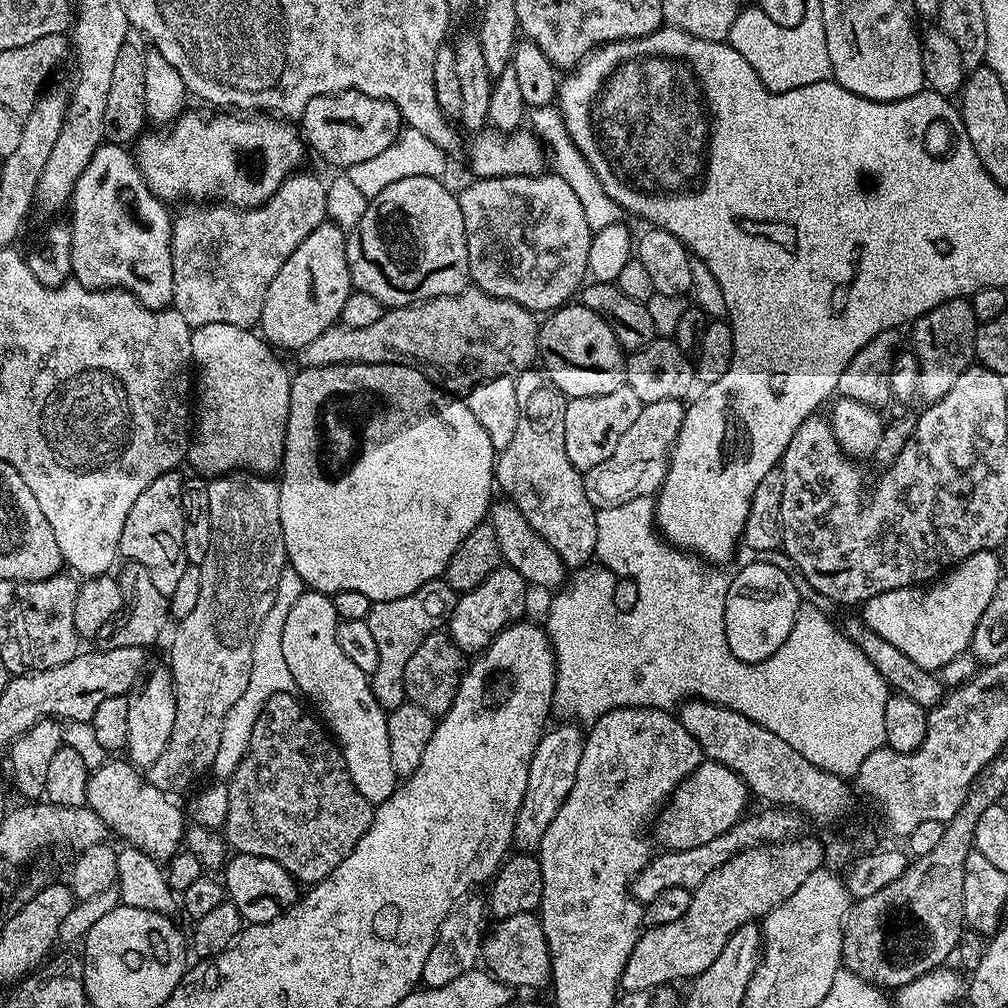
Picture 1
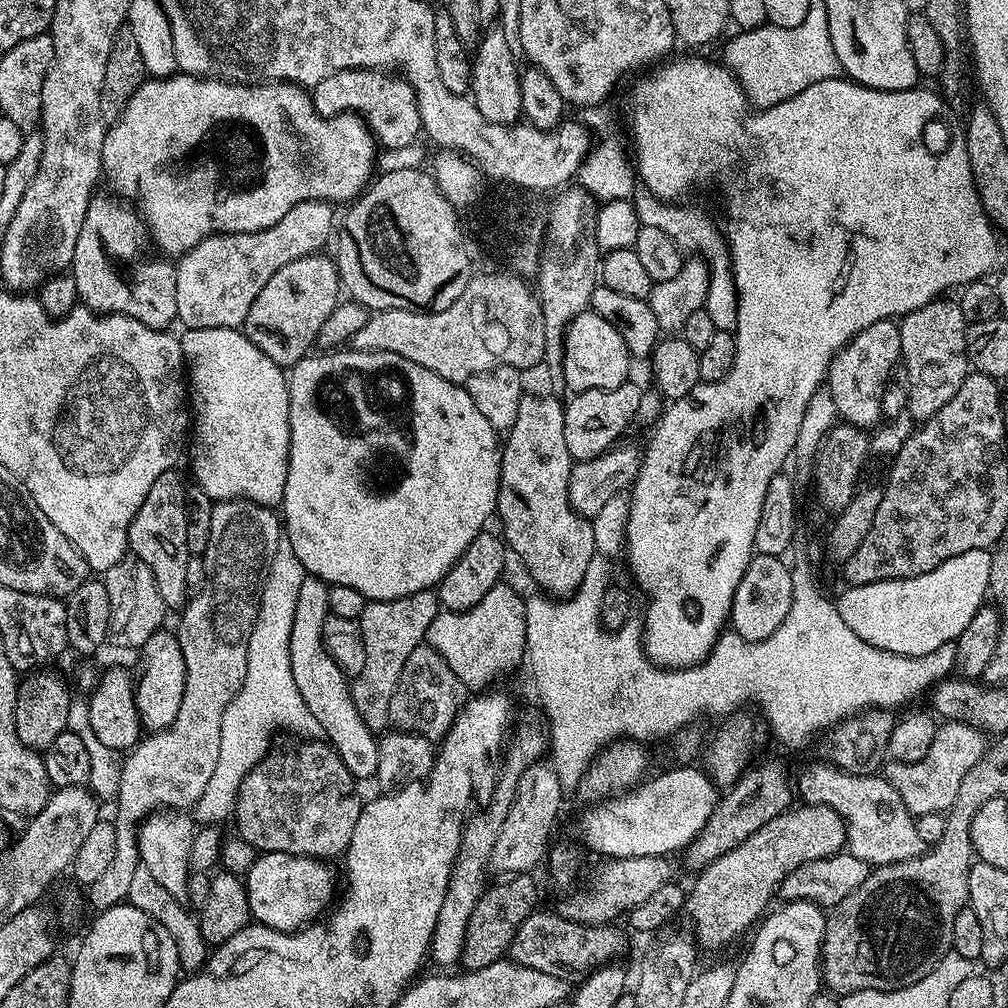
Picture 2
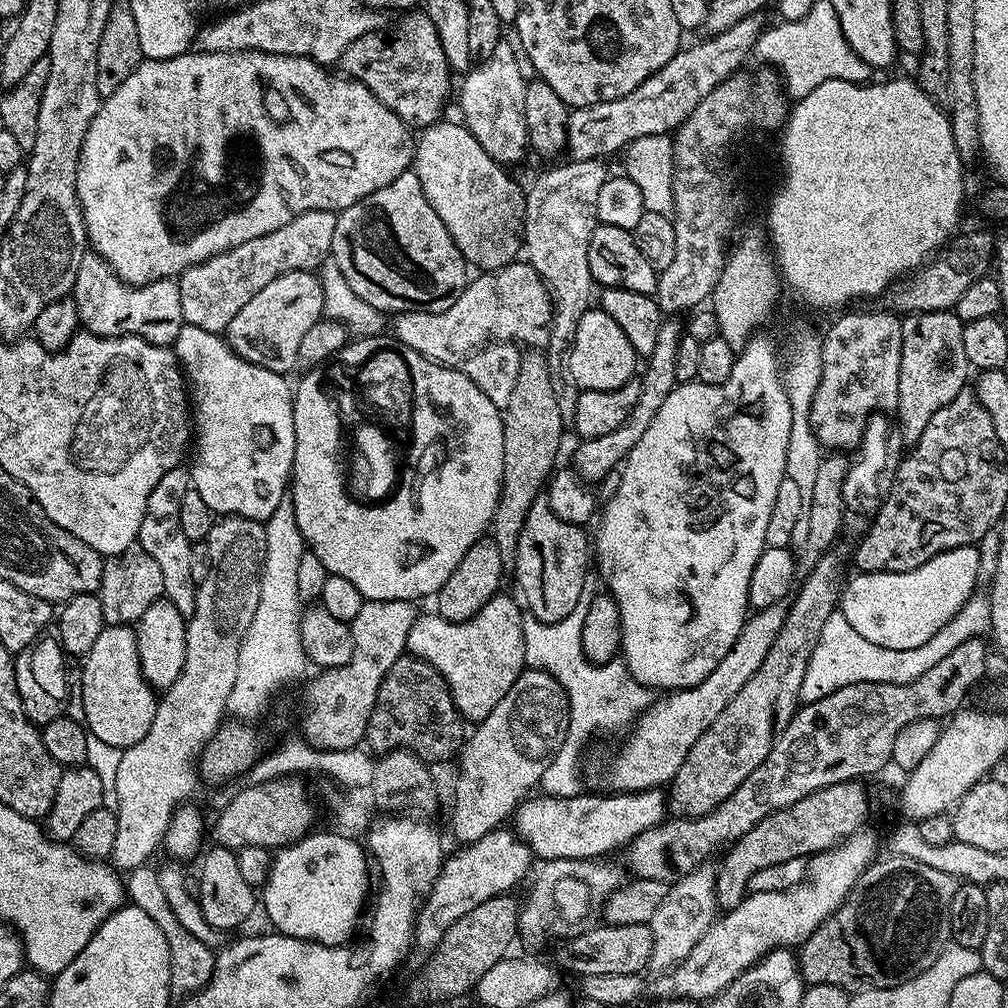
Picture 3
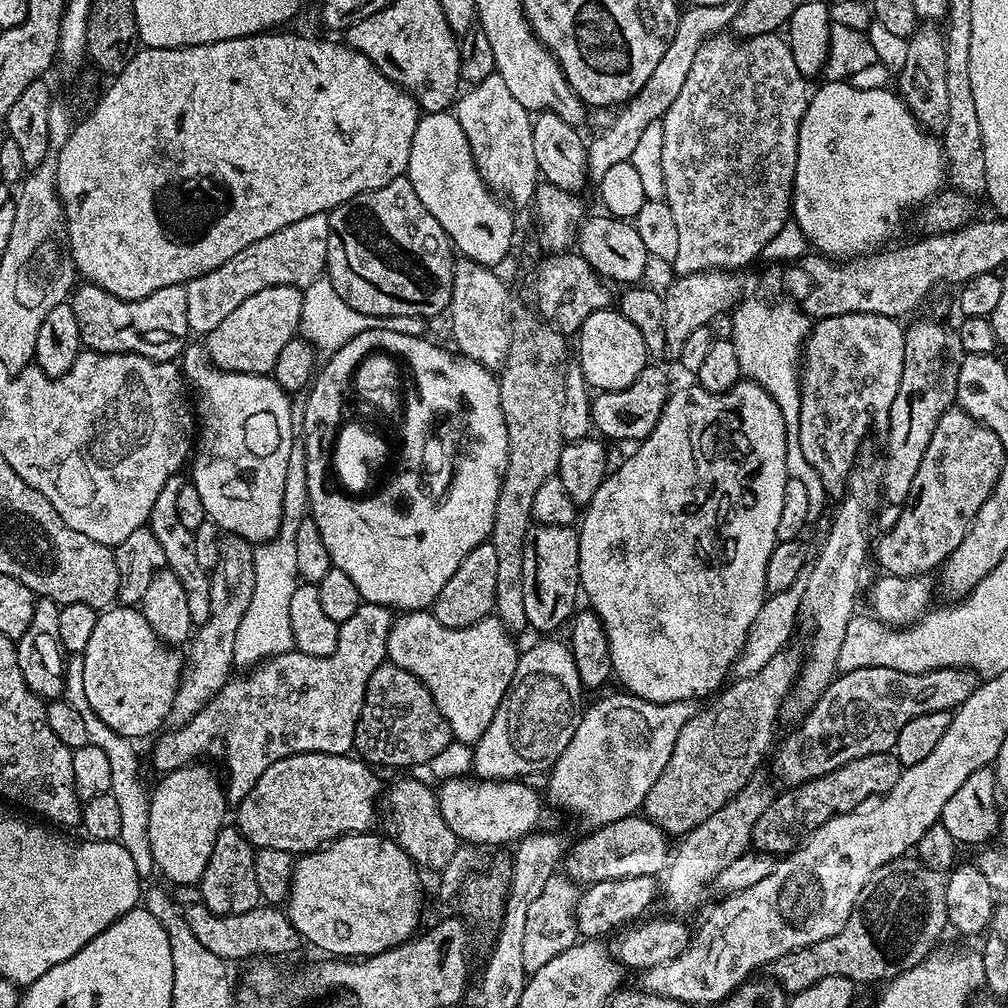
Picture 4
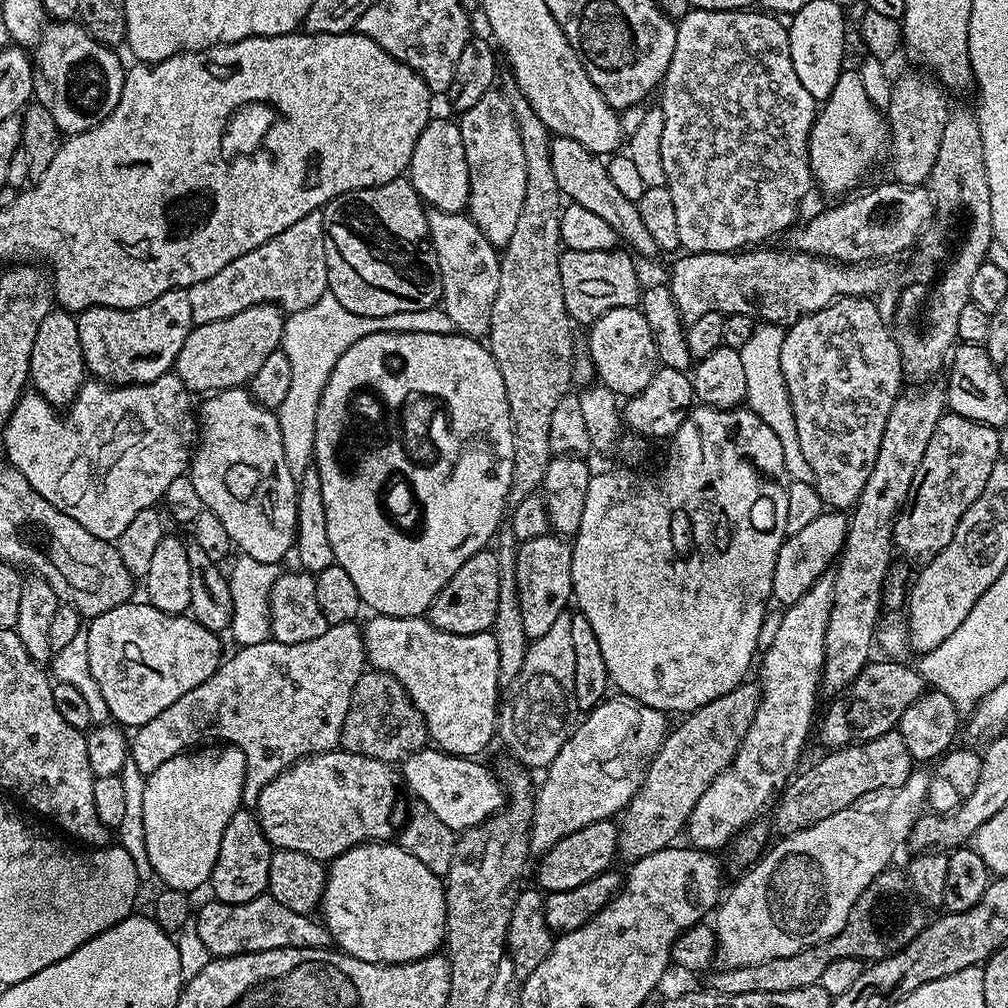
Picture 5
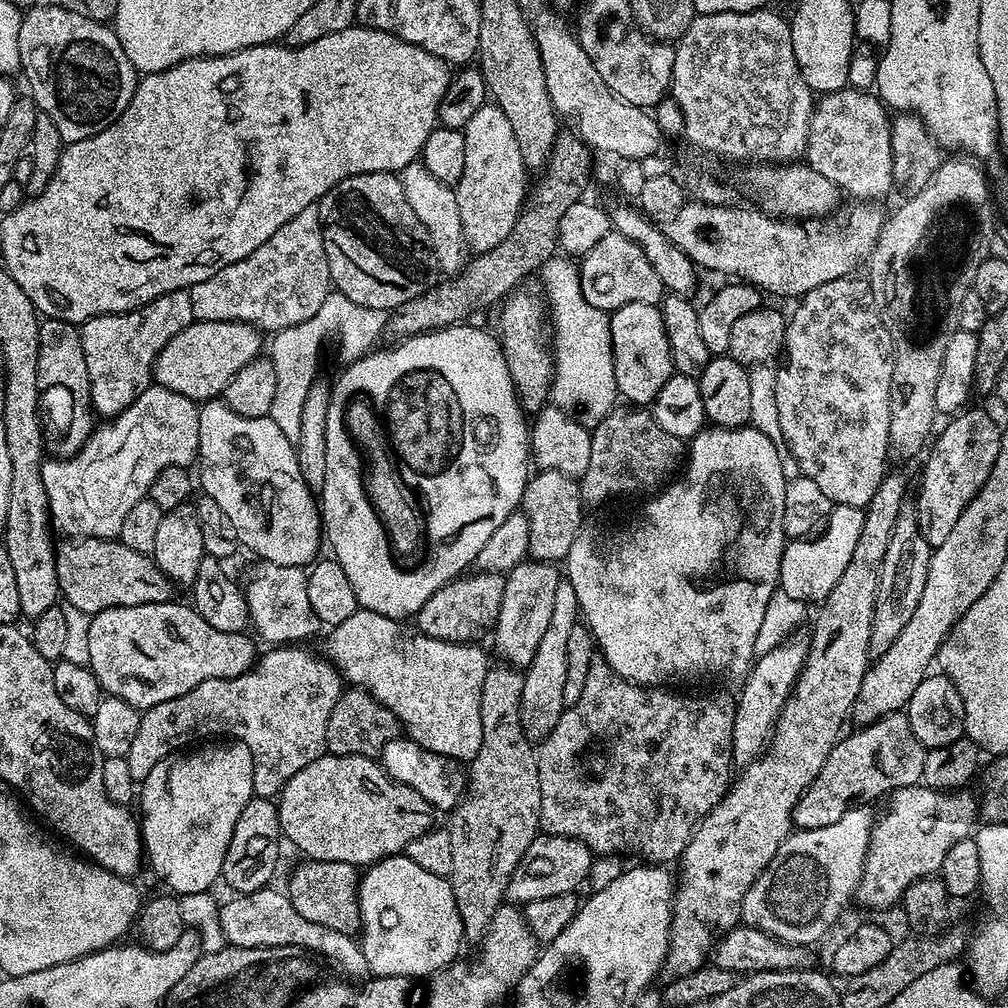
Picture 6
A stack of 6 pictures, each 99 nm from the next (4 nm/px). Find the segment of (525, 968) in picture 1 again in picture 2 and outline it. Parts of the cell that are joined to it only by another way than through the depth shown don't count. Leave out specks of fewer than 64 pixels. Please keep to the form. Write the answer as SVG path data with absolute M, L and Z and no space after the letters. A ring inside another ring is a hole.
M559 911L532 912L512 939L508 947L508 956L513 964L521 964L530 970L542 970L542 974L554 974L569 978L575 972L587 974L603 968L605 964L617 961L624 952L624 936L616 926L607 924L579 924L568 920Z

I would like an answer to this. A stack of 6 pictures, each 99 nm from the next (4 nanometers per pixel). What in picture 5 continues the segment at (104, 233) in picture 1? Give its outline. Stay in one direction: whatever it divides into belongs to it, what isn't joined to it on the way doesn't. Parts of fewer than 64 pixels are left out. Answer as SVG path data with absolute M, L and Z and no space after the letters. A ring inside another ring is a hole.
M171 288L171 290L169 290L166 294L162 294L158 298L154 298L154 302L146 302L146 306L138 306L137 308L88 308L87 310L85 310L85 312L79 313L79 315L76 316L76 321L78 322L78 342L82 342L84 344L82 346L82 358L84 359L85 369L87 369L87 371L89 373L91 373L91 375L93 377L96 377L96 378L103 377L103 375L102 375L103 372L112 372L112 373L109 374L109 376L106 376L106 380L107 380L107 383L109 383L109 384L111 384L113 386L123 386L123 385L126 385L126 384L149 384L150 382L154 382L155 380L157 380L157 378L160 377L160 376L167 376L167 375L169 375L169 373L171 373L173 371L174 364L173 364L173 361L170 359L170 356L167 356L167 354L164 353L162 349L156 348L160 344L160 340L156 336L172 336L173 349L179 350L182 347L182 345L186 342L186 338L188 337L188 335L191 334L191 332L193 330L193 327L194 327L194 325L192 323L192 315L190 314L190 298L188 297L187 291L185 291L185 289L183 289L183 288ZM108 336L129 336L129 338L132 339L132 348L133 348L133 350L136 351L136 352L140 352L141 351L140 352L140 356L135 356L135 354L132 353L132 352L124 352L128 348L128 344L127 344L126 341L120 340L120 341L117 342L117 344L115 344L115 342L112 341L111 338L108 337Z

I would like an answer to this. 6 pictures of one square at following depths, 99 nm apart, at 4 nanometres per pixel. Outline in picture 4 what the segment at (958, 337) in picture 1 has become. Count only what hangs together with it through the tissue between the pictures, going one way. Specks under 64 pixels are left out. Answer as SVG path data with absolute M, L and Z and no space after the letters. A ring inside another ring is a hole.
M920 320L917 324L908 324L904 330L906 342L906 358L902 366L902 382L898 382L898 394L894 394L894 406L890 406L886 417L888 424L888 441L882 444L884 454L885 497L900 496L907 498L910 486L914 482L914 474L918 474L918 466L926 454L926 446L930 446L930 434L934 434L934 426L938 426L938 418L946 414L946 410L956 404L958 390L958 370L962 366L966 353L962 350L962 342L958 338L956 328L947 328L936 320Z

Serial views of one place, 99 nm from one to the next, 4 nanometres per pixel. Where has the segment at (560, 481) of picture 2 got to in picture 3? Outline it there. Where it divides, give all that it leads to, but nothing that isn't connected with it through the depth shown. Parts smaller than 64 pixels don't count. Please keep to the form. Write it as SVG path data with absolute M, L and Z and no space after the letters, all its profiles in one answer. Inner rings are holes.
M544 498L536 500L526 514L516 547L514 571L527 611L539 613L547 623L558 622L574 610L582 596L585 581L589 579L590 536L588 540L584 531L581 525L562 522Z

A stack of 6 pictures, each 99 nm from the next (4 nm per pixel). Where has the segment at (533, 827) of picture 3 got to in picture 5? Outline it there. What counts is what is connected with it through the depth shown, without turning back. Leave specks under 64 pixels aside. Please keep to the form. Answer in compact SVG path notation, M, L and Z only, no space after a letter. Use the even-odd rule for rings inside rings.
M426 746L404 757L402 784L407 791L409 788L416 795L415 799L419 803L430 806L430 810L438 814L438 819L444 825L459 834L465 828L473 828L489 820L506 803L506 793L499 779L476 763L480 762L466 756L452 756L435 746Z

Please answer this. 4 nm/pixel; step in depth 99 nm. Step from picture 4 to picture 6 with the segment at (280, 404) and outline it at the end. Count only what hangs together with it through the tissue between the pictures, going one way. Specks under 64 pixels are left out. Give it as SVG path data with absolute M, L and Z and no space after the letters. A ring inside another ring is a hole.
M223 399L205 400L199 405L199 410L198 438L200 439L200 447L198 449L198 455L200 455L200 476L198 472L198 484L199 487L200 484L204 487L201 488L203 495L214 498L214 502L218 502L218 506L222 506L222 511L226 513L226 518L230 518L231 524L234 526L237 541L243 547L245 544L254 555L260 556L256 558L259 558L263 562L274 562L278 566L304 568L305 566L311 565L317 559L318 553L316 551L319 550L320 544L322 548L321 505L318 503L313 489L306 486L306 478L302 478L302 470L298 470L296 445L288 441L286 434L282 434L282 430L278 430L278 426L274 426L274 422L267 415L262 418L242 418L242 414L234 414L234 410L227 408Z

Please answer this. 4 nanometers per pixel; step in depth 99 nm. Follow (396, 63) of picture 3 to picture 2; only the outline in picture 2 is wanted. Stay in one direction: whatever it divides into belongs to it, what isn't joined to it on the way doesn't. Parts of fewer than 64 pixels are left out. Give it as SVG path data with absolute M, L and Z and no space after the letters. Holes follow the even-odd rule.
M351 68L322 78L311 89L312 105L319 116L338 116L341 112L355 110L370 125L379 147L384 150L401 148L421 139L420 115L416 91L399 74L389 74L374 68Z

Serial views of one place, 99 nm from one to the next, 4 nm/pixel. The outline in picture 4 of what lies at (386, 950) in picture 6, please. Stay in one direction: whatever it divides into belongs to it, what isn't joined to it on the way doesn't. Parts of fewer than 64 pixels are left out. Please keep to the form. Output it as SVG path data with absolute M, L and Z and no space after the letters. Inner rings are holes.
M375 831L354 832L347 836L340 836L333 840L331 844L323 847L318 852L303 853L295 861L292 870L292 886L288 890L286 901L286 911L290 922L295 926L296 932L308 943L316 948L321 948L324 954L332 958L363 958L365 956L376 956L384 952L387 948L393 948L399 944L404 944L407 940L417 935L420 924L420 907L424 904L424 896L420 893L420 876L418 865L412 861L403 850L398 847L393 840L385 838L383 835L375 836Z

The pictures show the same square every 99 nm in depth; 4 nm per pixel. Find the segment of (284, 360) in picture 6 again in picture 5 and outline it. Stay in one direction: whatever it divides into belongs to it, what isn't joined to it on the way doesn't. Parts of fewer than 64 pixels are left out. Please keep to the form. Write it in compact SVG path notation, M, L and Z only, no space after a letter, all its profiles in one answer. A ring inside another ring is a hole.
M325 294L314 302L314 306L306 306L306 310L287 313L284 317L284 329L280 339L279 351L290 358L290 390L282 406L274 411L278 418L278 430L282 434L282 451L286 453L286 466L290 466L290 474L300 477L313 465L314 434L318 422L318 402L322 402L322 390L326 390L326 382L338 366L338 358L358 342L358 338L366 338L366 334L379 332L413 332L414 334L453 335L454 329L450 314L442 306L426 310L410 310L402 314L390 314L382 318L370 318L362 314L350 314L338 298Z

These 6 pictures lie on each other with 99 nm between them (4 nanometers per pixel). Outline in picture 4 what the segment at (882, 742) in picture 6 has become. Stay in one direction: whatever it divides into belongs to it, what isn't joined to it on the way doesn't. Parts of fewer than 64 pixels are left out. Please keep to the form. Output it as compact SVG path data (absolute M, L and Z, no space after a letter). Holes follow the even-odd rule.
M883 752L858 758L830 774L808 780L799 788L784 788L781 796L780 793L773 795L770 806L766 806L766 814L762 814L754 825L751 847L757 852L773 854L794 851L817 828L830 822L830 818L859 809L865 802L889 792L894 782L898 782L901 771L902 765L897 762L895 755Z

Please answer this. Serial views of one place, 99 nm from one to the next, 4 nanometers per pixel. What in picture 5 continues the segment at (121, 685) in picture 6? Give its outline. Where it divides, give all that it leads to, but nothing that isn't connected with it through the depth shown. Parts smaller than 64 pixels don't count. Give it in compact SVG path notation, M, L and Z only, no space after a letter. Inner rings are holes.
M129 602L114 606L114 610L106 610L106 614L91 617L87 625L88 649L90 650L90 674L94 674L94 682L98 682L98 690L102 690L102 698L106 698L108 715L115 723L128 730L141 728L150 718L155 718L187 694L194 686L202 686L210 674L220 669L221 637L215 632L206 630L191 615L171 616L158 610L147 602Z

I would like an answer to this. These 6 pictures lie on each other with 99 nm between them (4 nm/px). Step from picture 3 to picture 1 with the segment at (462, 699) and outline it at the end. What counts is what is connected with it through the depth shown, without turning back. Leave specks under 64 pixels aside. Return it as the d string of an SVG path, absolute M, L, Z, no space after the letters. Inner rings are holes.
M501 566L482 582L482 586L473 592L463 593L457 599L456 609L446 621L446 631L465 654L479 654L490 646L490 642L509 624L517 623L528 608L528 591L530 585L518 574L518 570Z

